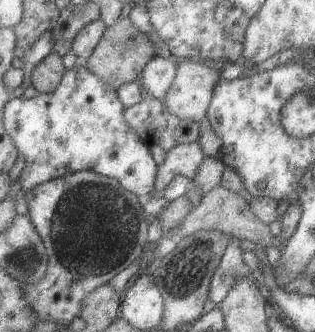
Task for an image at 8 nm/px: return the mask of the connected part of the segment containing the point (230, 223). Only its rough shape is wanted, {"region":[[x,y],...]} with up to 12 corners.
{"region":[[219,184],[163,235],[227,233],[282,253],[287,243],[243,195]]}

